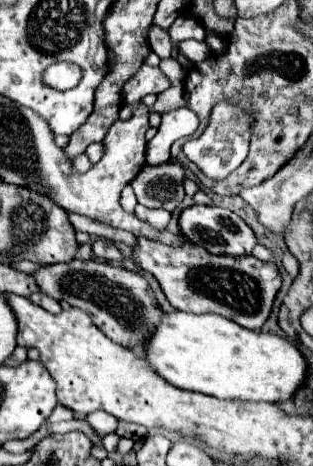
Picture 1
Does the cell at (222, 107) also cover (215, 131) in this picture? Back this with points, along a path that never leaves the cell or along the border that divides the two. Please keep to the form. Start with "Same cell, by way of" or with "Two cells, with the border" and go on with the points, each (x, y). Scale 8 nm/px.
Same cell, by way of (222, 121)

